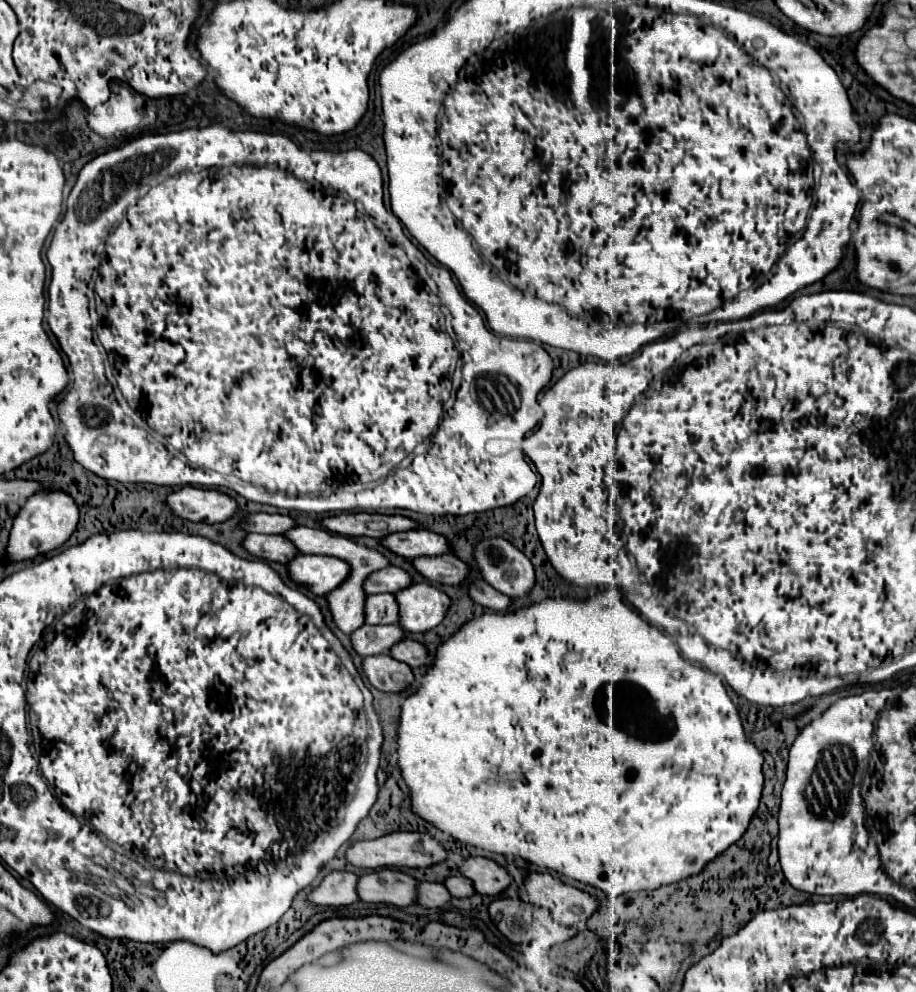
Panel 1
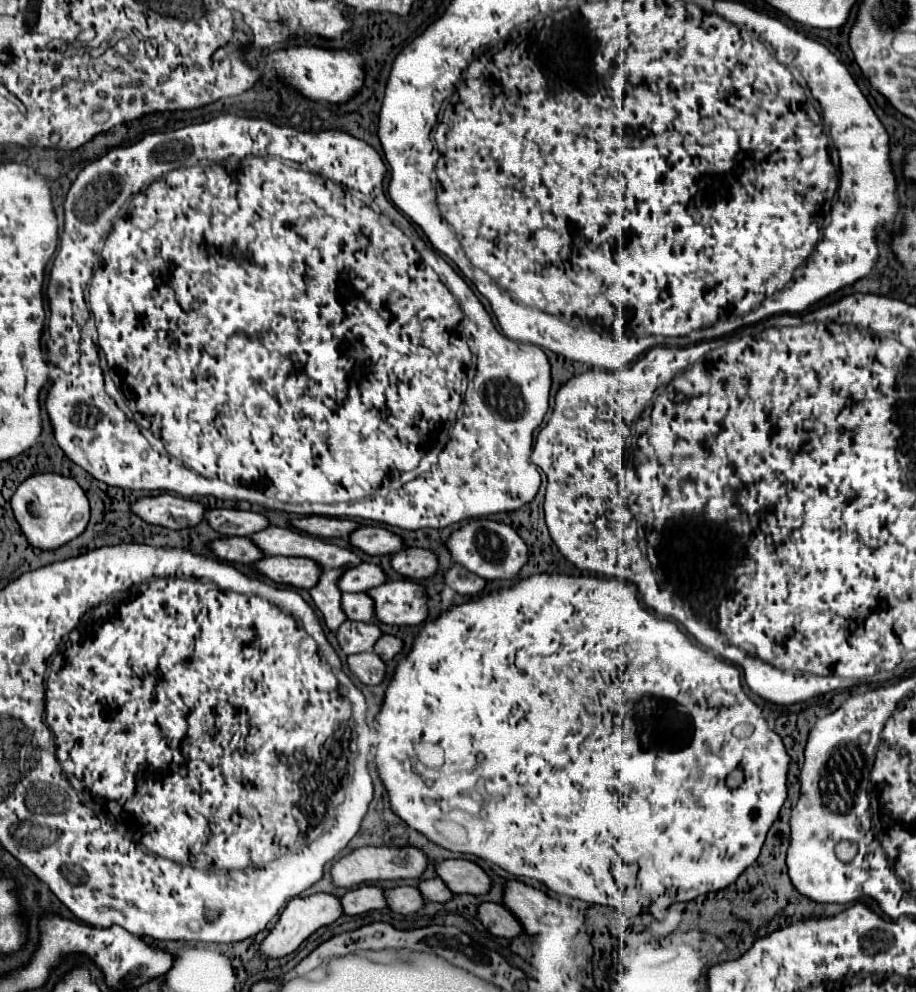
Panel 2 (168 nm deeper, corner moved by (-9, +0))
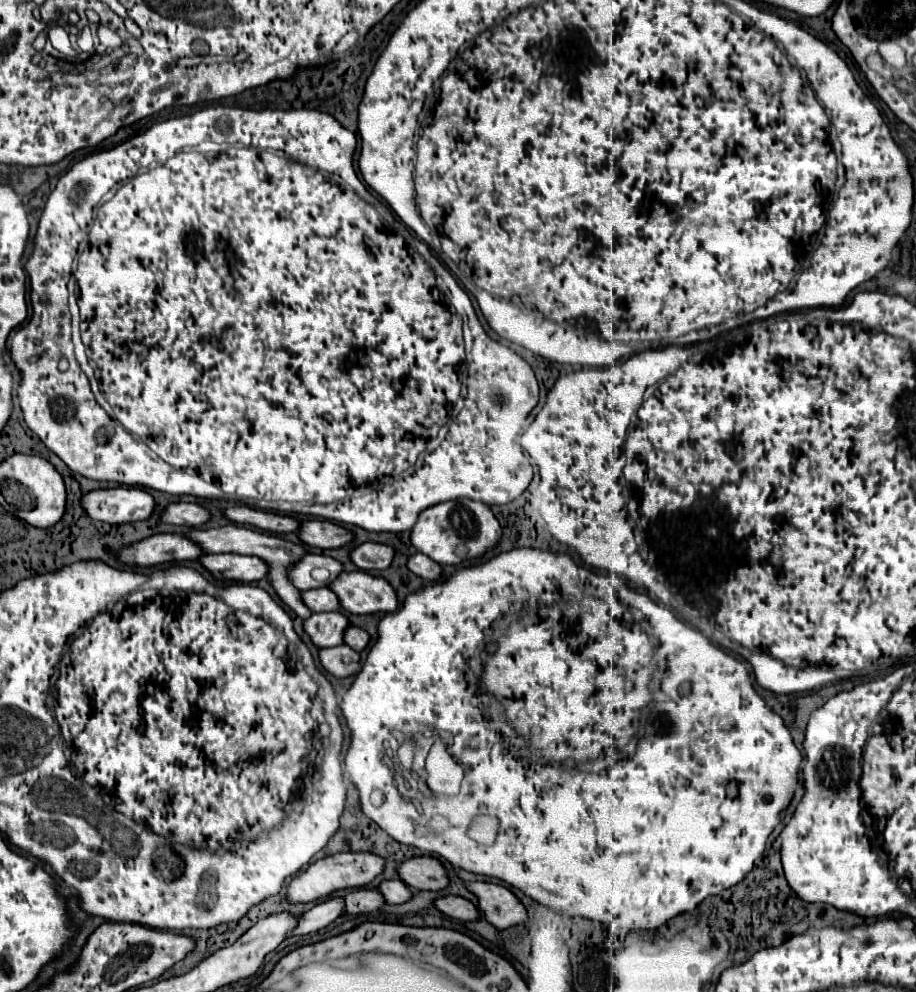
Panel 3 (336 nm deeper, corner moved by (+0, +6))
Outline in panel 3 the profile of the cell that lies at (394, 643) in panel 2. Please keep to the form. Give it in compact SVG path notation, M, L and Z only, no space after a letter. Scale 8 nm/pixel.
M350 626L350 628L346 630L346 634L344 634L344 642L346 642L350 648L354 648L356 652L362 652L362 650L370 644L370 634L368 634L366 630L362 630L362 628Z

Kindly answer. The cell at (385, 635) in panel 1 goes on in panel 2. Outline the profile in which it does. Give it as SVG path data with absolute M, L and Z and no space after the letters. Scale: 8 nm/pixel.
M345 620L339 630L335 630L335 638L345 654L373 652L375 642L379 640L381 630L373 622L353 622Z

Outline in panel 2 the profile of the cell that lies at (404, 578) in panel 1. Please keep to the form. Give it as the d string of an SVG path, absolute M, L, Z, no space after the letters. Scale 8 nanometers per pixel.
M357 564L353 568L347 568L337 586L341 592L365 592L377 584L383 584L387 580L387 576L383 574L383 570L375 564Z

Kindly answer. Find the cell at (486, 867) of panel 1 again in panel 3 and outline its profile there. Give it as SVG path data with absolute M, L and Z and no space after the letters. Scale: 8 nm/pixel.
M418 856L402 862L398 876L416 890L444 890L450 884L448 870L434 856Z

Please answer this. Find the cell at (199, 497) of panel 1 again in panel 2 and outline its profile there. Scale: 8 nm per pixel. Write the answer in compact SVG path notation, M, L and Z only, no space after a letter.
M173 494L141 496L131 502L129 512L147 524L163 526L169 530L189 528L205 518L205 508L201 502L179 498Z

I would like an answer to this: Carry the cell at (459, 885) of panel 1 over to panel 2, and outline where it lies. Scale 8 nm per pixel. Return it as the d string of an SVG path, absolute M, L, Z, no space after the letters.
M431 878L431 880L423 880L419 882L417 890L421 892L421 896L429 902L447 902L449 898L453 898L453 894L449 892L449 888L437 880L437 878Z

